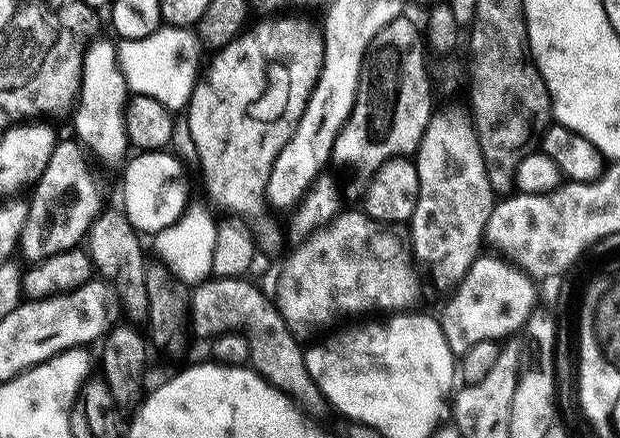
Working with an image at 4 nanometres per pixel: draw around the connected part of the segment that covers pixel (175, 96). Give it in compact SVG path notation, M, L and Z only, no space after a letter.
M160 27L152 31L152 35L144 35L144 39L119 40L116 50L118 67L131 94L148 95L171 111L185 110L190 105L190 96L200 77L200 46L189 28Z

